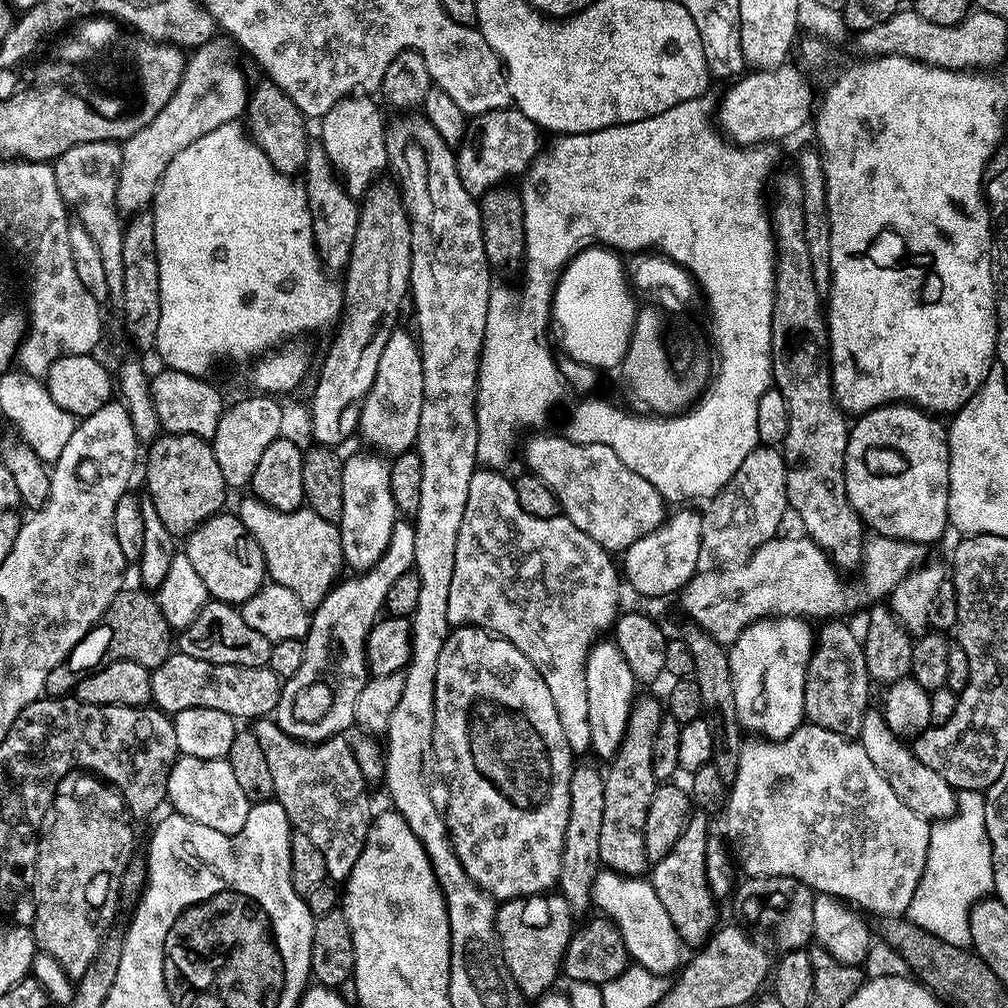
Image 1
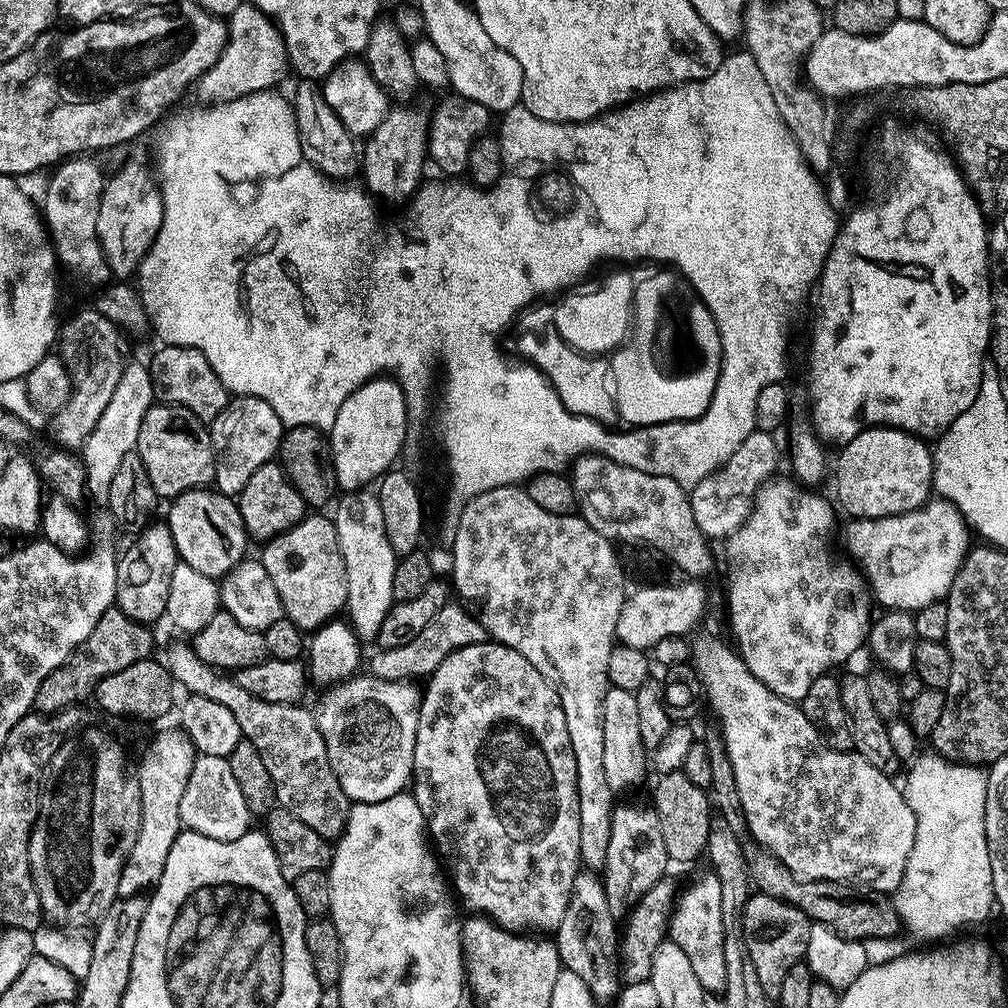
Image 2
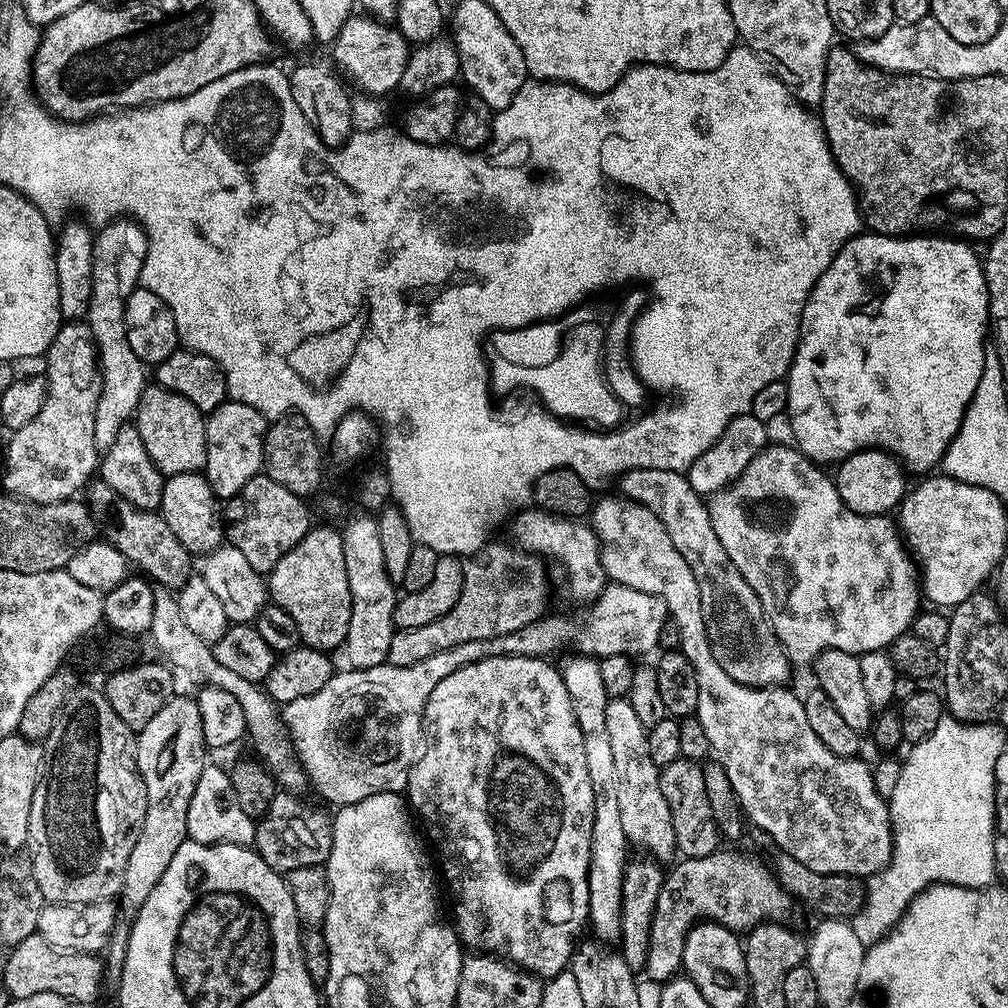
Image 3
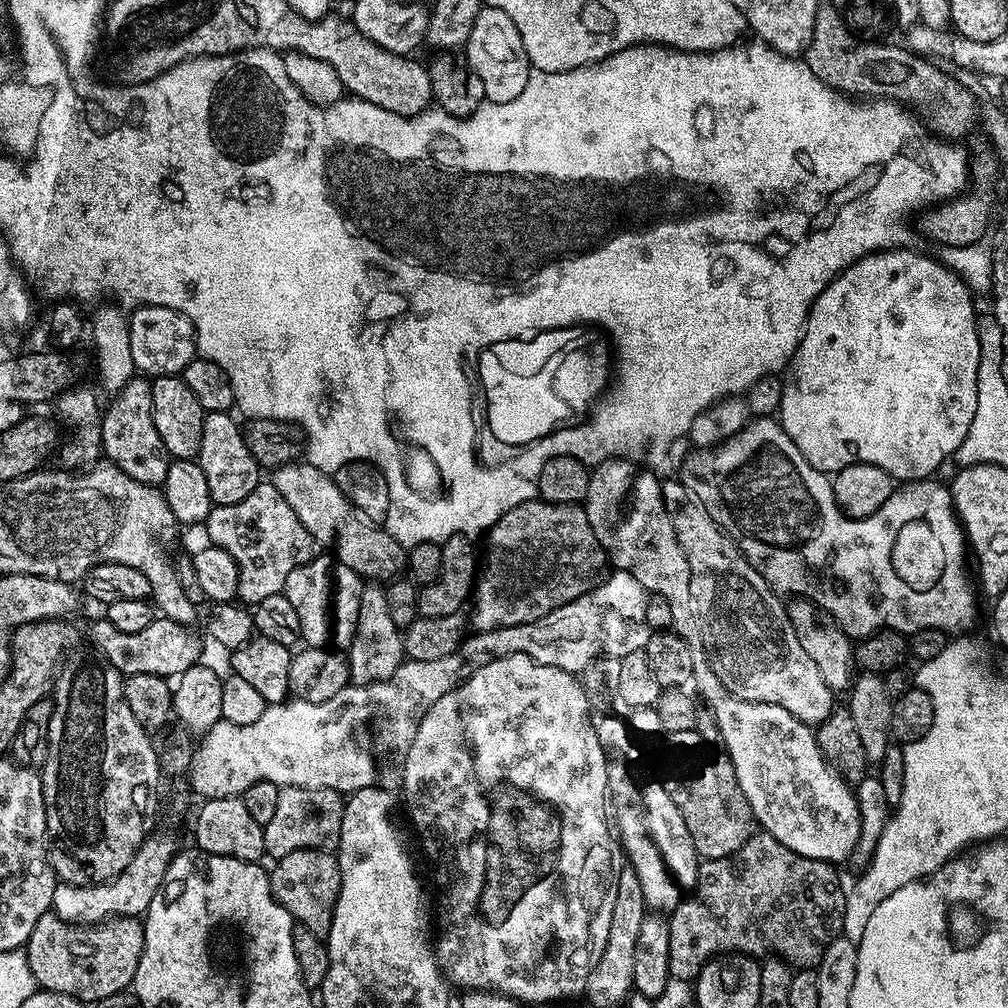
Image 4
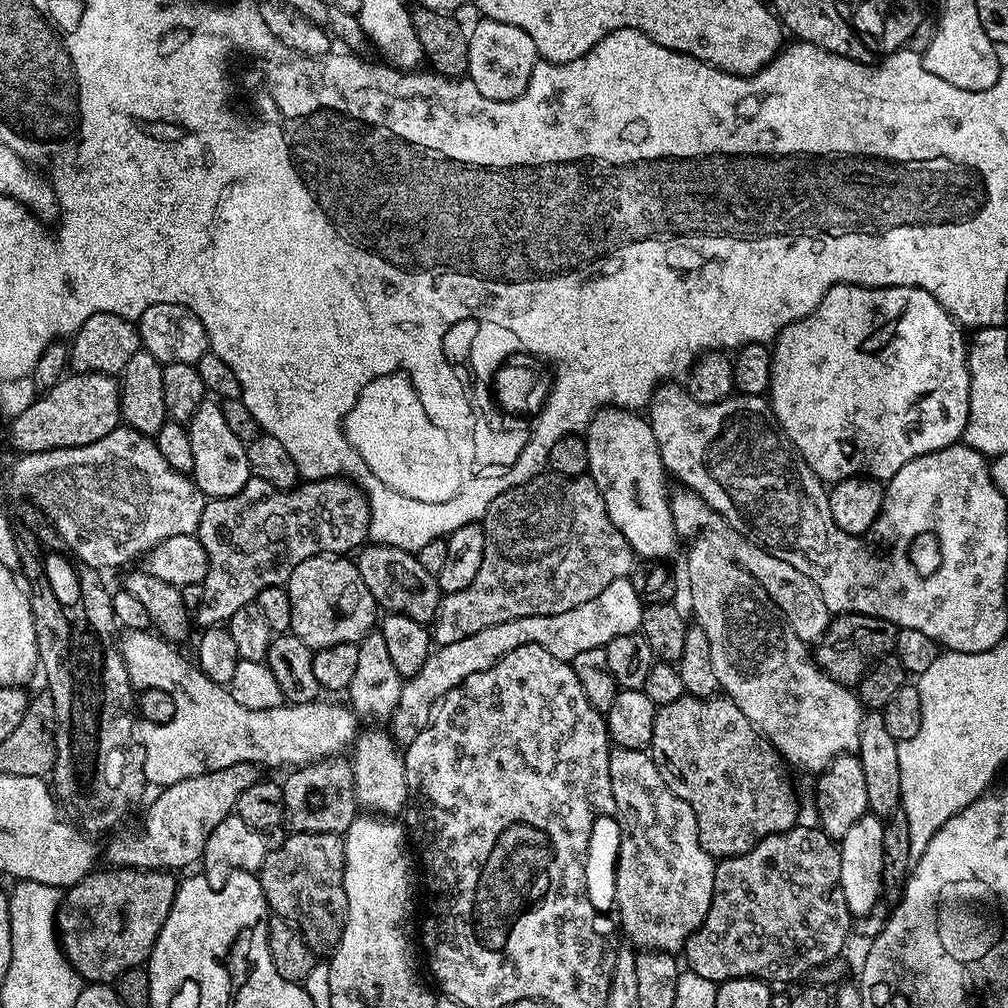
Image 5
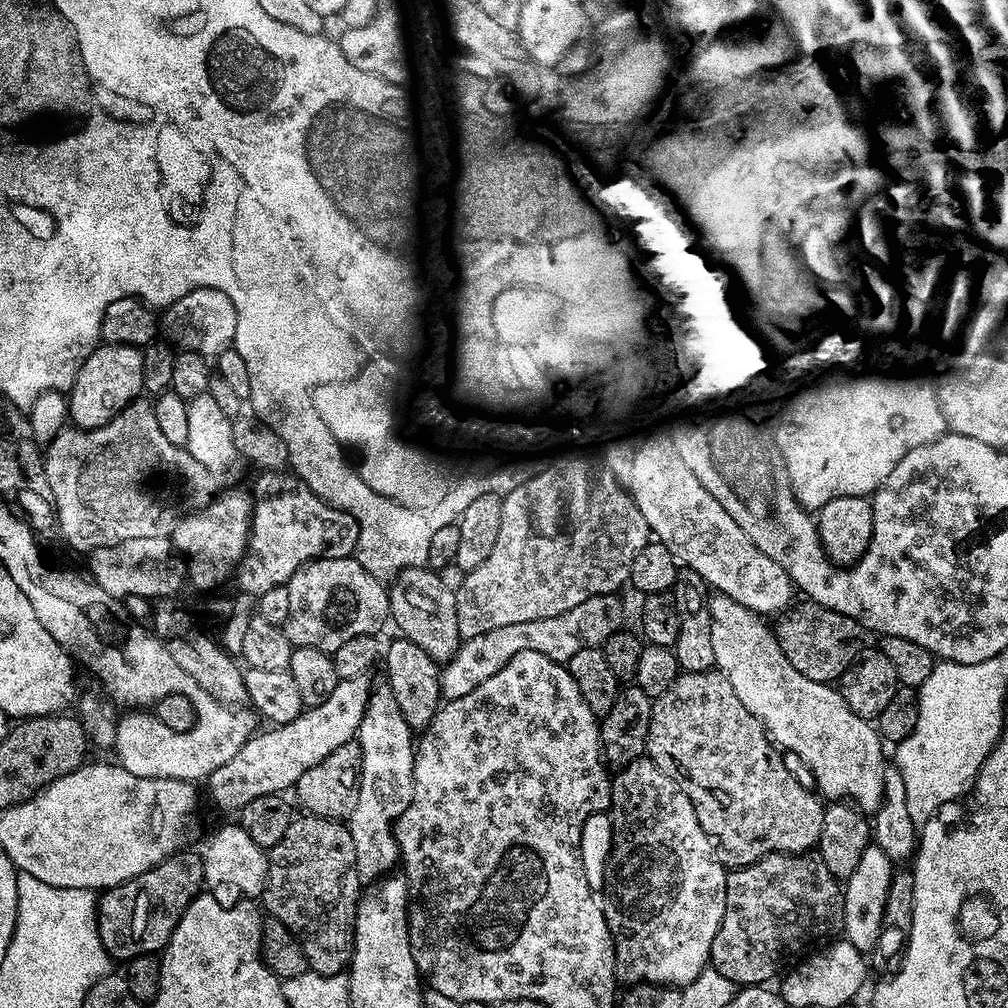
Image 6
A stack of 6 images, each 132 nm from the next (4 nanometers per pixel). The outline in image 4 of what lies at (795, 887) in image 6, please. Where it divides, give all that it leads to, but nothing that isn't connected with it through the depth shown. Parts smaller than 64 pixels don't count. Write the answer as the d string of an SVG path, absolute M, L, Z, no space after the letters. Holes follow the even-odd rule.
M765 831L759 834L753 834L741 848L734 850L726 858L714 858L713 860L701 859L700 869L696 875L696 886L689 898L681 899L680 905L674 909L667 917L668 937L670 938L670 974L674 979L682 979L689 982L695 981L696 975L704 969L709 960L715 960L723 957L725 954L739 954L741 956L751 956L753 958L775 958L782 960L793 969L802 968L815 969L820 963L827 945L834 942L842 936L844 930L844 915L846 914L846 888L840 885L840 876L835 872L837 870L831 863L826 861L808 859L787 849L780 841Z

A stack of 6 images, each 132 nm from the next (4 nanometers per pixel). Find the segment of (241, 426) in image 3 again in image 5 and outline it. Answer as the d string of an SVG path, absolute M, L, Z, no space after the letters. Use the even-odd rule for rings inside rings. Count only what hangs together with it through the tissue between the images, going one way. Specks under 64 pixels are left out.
M205 399L187 425L190 438L190 450L194 450L194 466L190 476L197 488L205 497L233 496L246 486L250 479L248 471L248 454L246 445L226 426L226 418L222 418L222 410L215 399Z

